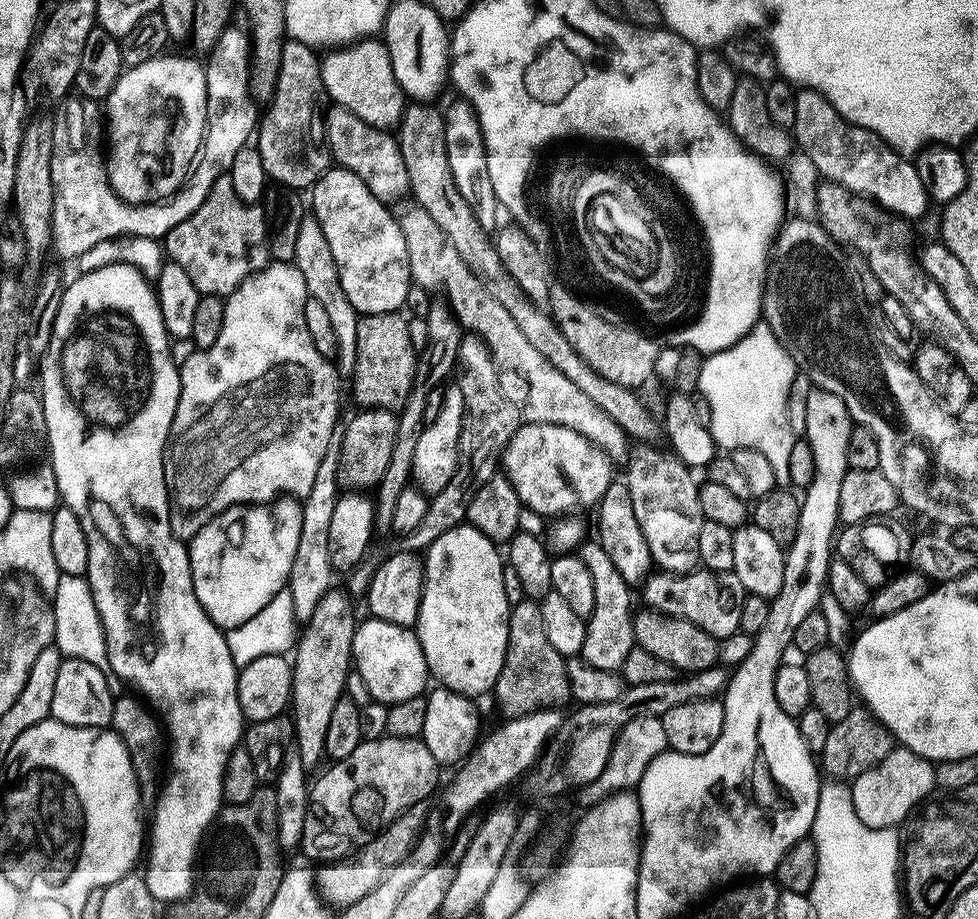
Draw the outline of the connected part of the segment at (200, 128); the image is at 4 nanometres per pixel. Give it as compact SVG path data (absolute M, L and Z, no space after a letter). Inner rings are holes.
M161 54L142 66L121 71L106 101L108 132L112 135L112 156L107 157L108 180L120 199L128 204L151 204L177 192L188 179L194 161L201 155L206 122L206 78L201 61L182 60Z

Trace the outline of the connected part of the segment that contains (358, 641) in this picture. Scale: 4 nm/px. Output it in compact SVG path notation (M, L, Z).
M368 618L361 623L352 643L354 672L360 675L364 688L373 701L382 704L397 704L406 698L414 698L425 691L424 683L430 680L428 663L412 628L403 628L385 620Z

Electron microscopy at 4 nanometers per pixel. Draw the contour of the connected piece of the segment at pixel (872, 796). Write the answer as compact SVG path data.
M903 746L893 747L886 758L876 760L870 770L857 776L850 784L854 810L862 823L871 828L896 828L903 825L933 795L935 788L936 770L933 761Z

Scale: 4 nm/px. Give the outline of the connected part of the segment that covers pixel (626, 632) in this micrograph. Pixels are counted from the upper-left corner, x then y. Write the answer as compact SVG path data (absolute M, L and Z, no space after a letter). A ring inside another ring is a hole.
M585 539L578 548L580 560L586 562L586 570L590 570L590 578L594 578L594 610L584 625L586 638L582 642L579 655L598 670L619 673L622 662L626 662L626 654L630 654L630 650L636 644L634 607L632 608L633 589L626 582L626 578L618 574L606 550L602 550L599 539L591 539Z

